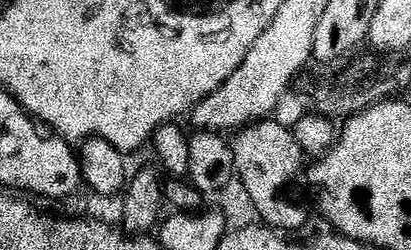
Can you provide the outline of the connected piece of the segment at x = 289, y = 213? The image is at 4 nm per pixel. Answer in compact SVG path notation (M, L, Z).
M267 119L257 121L252 125L247 125L244 129L239 129L229 138L231 153L234 156L234 172L236 177L242 181L244 187L248 189L252 202L255 204L257 216L269 228L279 231L290 231L286 229L302 229L306 225L306 209L302 205L297 205L294 201L285 201L282 198L282 192L286 189L286 184L293 179L294 176L301 174L304 169L304 154L300 147L300 143L294 138L293 132L289 128L286 129L280 122L275 119Z

